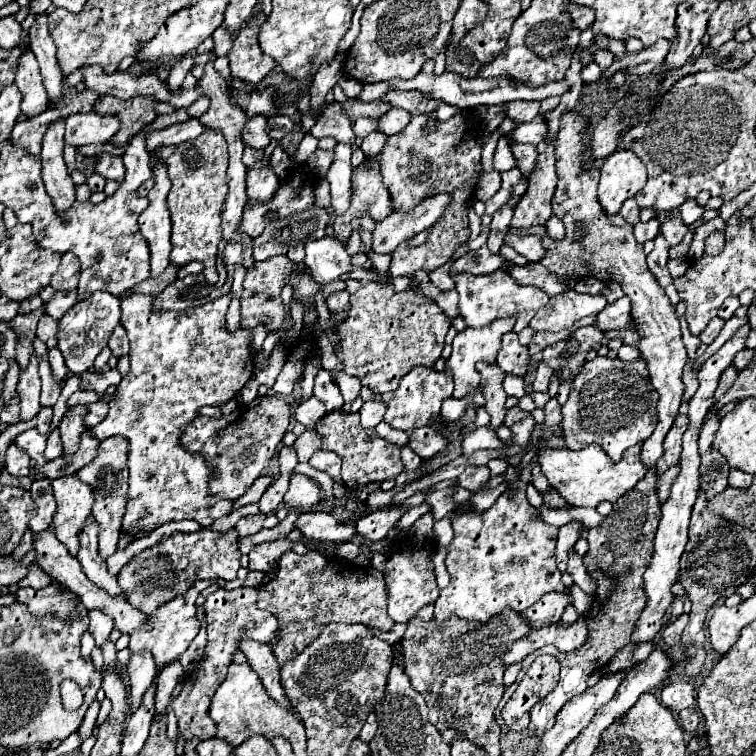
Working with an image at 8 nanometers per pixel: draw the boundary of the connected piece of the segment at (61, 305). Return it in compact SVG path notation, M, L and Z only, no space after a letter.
M56 291L54 297L44 303L44 313L52 319L60 319L72 305L76 305L76 291Z

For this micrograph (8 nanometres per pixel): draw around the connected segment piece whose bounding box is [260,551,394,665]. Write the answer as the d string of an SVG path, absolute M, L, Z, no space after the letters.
M286 551L280 557L278 579L260 587L260 609L270 611L280 621L278 641L272 647L278 663L284 665L288 659L300 655L328 623L362 623L374 629L390 631L394 621L386 613L384 589L384 575L374 567L356 567L354 563L342 559L328 561L318 551L310 551L308 555Z

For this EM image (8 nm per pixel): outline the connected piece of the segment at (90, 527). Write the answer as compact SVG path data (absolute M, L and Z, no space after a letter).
M90 521L84 523L80 531L80 551L78 551L78 561L86 573L86 577L104 589L112 597L124 597L124 589L118 585L118 577L108 573L106 561L98 555L98 529L100 525Z

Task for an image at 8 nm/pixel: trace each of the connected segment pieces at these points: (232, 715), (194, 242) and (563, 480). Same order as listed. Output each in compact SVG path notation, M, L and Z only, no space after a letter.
M230 663L228 675L218 687L218 691L214 693L208 713L216 723L214 737L228 741L232 747L238 747L242 741L246 741L254 733L260 733L266 739L272 739L272 733L280 733L292 745L304 739L304 725L300 723L300 719L290 709L280 707L272 697L268 697L260 677L252 671L248 663L242 663L242 665Z
M206 129L192 141L180 143L174 153L166 159L168 177L172 189L168 195L168 209L172 217L172 255L174 265L186 265L190 261L204 263L204 277L208 283L218 281L216 271L216 249L222 239L220 211L226 199L226 169L228 169L228 143L222 131Z
M588 445L580 451L572 451L568 447L540 447L536 463L540 465L540 471L548 479L550 487L556 489L570 507L596 507L600 501L614 503L644 477L646 467L640 463L640 447L642 445L634 445L626 449L618 463L612 461L600 445Z

